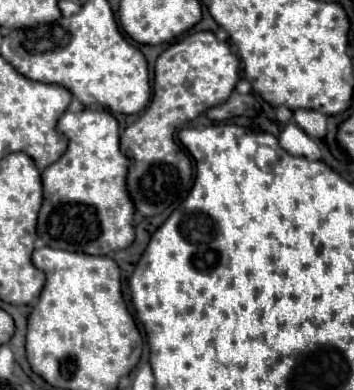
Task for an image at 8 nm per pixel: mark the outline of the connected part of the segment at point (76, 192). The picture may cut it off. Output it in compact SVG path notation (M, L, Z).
M84 109L78 113L66 111L58 123L56 131L68 137L66 153L52 165L42 171L42 187L44 201L38 213L38 237L54 249L64 251L80 251L88 255L108 255L110 251L118 251L128 247L134 241L134 205L130 205L130 197L126 197L126 169L128 159L120 153L120 131L118 121L104 109Z

